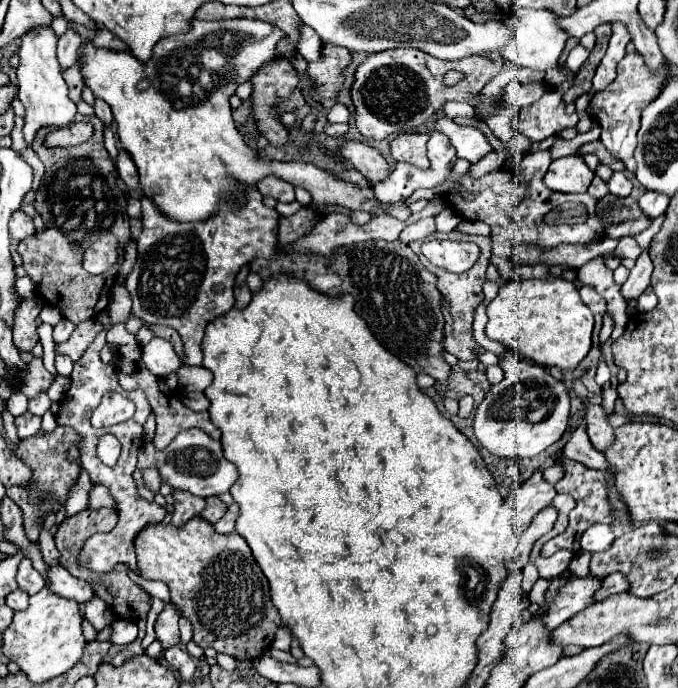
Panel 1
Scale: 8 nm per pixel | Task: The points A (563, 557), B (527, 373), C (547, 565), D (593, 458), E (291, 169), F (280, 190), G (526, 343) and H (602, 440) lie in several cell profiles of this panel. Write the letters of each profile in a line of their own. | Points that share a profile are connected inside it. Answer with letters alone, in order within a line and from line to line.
A C
B
D
E
F
G
H

